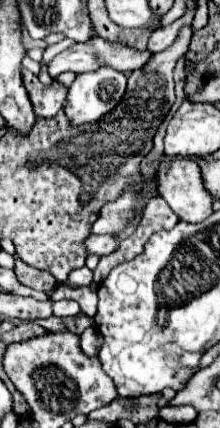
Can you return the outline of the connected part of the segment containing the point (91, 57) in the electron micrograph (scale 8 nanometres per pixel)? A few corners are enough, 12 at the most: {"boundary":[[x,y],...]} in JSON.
{"boundary":[[99,36],[73,44],[49,62],[61,72],[91,72],[99,66],[123,74],[143,68],[153,52],[133,52]]}

